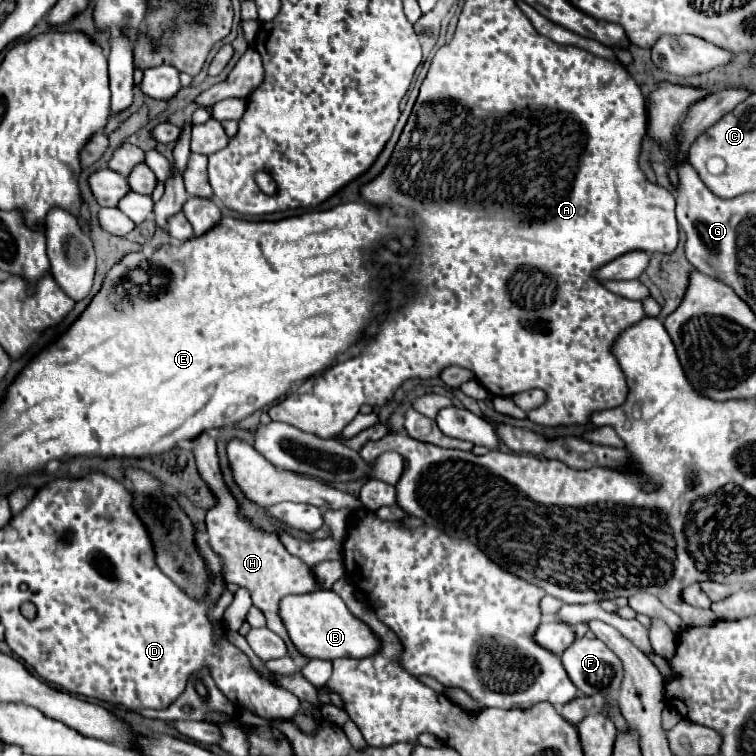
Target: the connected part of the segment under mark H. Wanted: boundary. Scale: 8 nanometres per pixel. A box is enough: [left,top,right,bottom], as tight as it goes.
[191,432,317,662]

